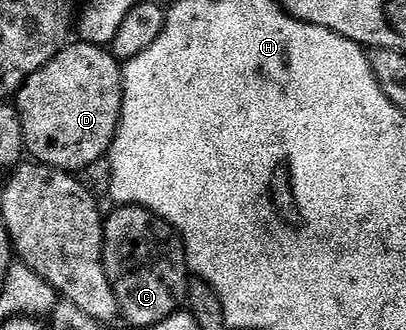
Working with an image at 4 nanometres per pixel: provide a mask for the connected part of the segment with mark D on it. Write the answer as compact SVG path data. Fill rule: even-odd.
M81 40L75 43L75 46L63 45L57 56L48 60L44 68L31 72L16 92L18 116L22 121L22 135L26 145L25 153L29 157L31 154L35 163L67 172L79 172L85 166L90 166L101 158L103 161L109 155L114 133L118 130L120 113L122 66L118 59L109 49Z

